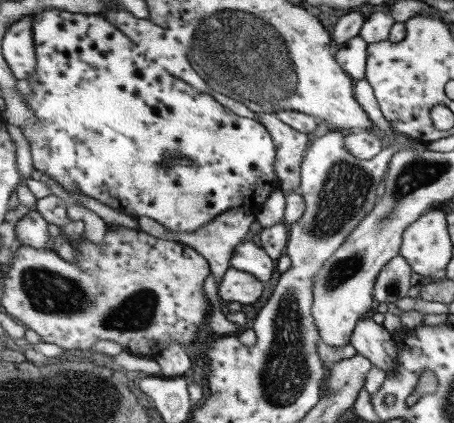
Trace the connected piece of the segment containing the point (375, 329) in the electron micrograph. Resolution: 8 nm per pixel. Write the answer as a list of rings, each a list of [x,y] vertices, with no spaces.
[[[369,316],[363,317],[355,323],[354,332],[350,334],[350,344],[372,365],[384,370],[386,376],[394,373],[395,342],[383,325],[375,324]]]

